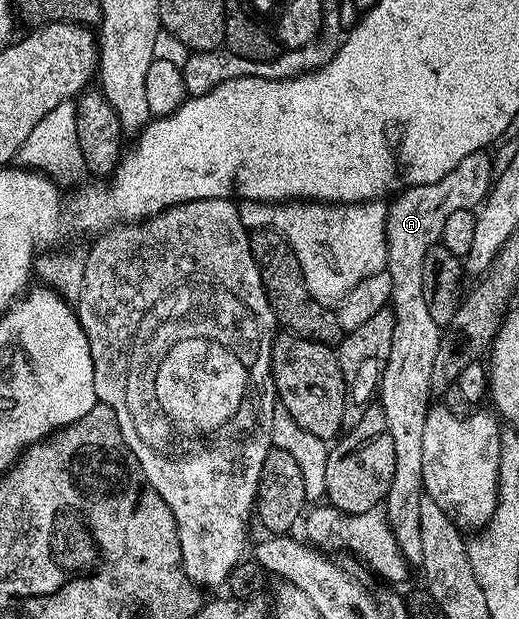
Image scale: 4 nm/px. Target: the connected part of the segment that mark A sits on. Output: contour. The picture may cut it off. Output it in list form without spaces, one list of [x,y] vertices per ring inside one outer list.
[[[483,151],[473,155],[465,155],[465,159],[461,159],[461,163],[457,163],[457,167],[453,167],[453,171],[449,171],[449,175],[445,175],[437,183],[412,185],[404,189],[387,205],[387,268],[385,271],[393,279],[393,291],[391,292],[389,307],[395,313],[395,322],[393,323],[393,343],[389,347],[389,359],[383,368],[383,378],[379,380],[377,404],[385,411],[389,435],[393,435],[395,466],[393,467],[393,479],[389,483],[385,498],[385,512],[389,527],[397,539],[399,553],[415,567],[422,566],[423,563],[419,523],[419,500],[425,495],[423,472],[421,471],[421,438],[425,431],[427,410],[433,401],[431,376],[433,375],[433,359],[437,356],[441,332],[441,326],[433,323],[433,319],[429,319],[425,295],[421,291],[423,260],[429,251],[429,247],[440,244],[441,227],[452,211],[458,209],[474,210],[486,198],[493,184],[491,161],[486,157],[487,155]]]

